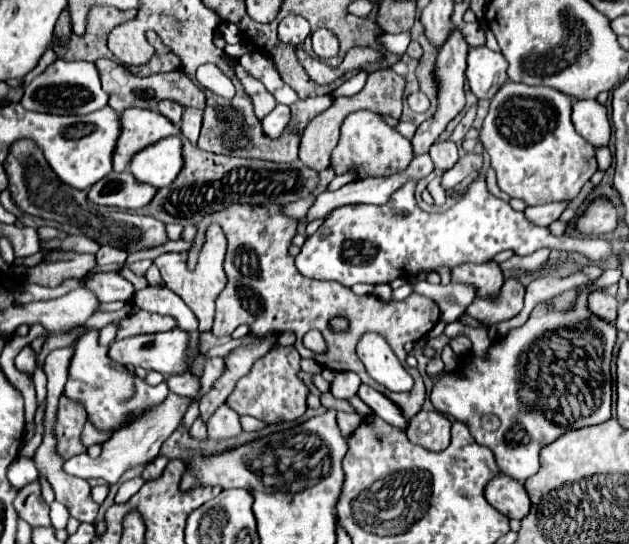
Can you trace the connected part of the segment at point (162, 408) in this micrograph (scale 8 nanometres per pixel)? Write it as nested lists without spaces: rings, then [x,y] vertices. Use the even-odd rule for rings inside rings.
[[[168,394],[168,398],[142,412],[142,416],[136,416],[128,426],[124,426],[122,430],[118,430],[106,444],[102,444],[102,454],[100,458],[92,460],[88,454],[82,454],[82,456],[74,456],[70,460],[64,462],[64,472],[66,474],[72,474],[72,476],[78,476],[78,478],[102,478],[106,480],[110,486],[116,484],[120,480],[120,476],[134,464],[144,464],[144,462],[150,462],[154,460],[154,456],[160,452],[160,446],[162,442],[178,428],[180,420],[184,418],[188,406],[194,402],[194,398],[188,398],[188,396],[178,396],[178,394]]]

